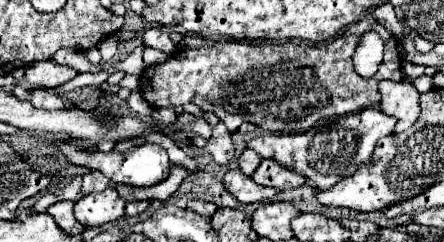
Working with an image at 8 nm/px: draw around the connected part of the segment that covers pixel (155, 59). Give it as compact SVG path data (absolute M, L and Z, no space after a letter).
M146 47L144 49L144 63L146 65L156 65L156 63L164 63L170 59L172 53L164 53L164 51L158 51L158 49L152 49L152 47Z

